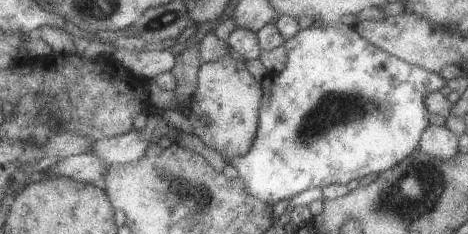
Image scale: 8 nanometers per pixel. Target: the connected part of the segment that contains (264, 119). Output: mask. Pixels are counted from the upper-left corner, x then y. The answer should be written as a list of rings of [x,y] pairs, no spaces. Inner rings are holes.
[[[338,19],[316,21],[311,27],[296,32],[292,39],[285,40],[283,46],[287,51],[287,62],[284,71],[276,75],[267,74],[261,82],[263,89],[262,103],[259,111],[256,139],[252,144],[252,148],[250,148],[248,154],[235,157],[231,162],[238,171],[238,178],[249,197],[256,198],[272,207],[276,203],[284,201],[286,198],[292,199],[310,188],[324,189],[335,183],[347,185],[352,180],[362,179],[369,174],[380,175],[382,172],[391,170],[395,167],[394,164],[400,164],[413,151],[419,149],[422,134],[428,128],[431,118],[425,99],[431,93],[440,91],[447,86],[446,79],[440,73],[409,64],[384,50],[378,49],[376,46],[369,44],[364,38],[361,38],[356,28],[345,26]]]

